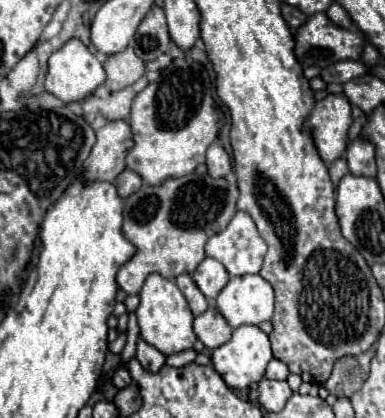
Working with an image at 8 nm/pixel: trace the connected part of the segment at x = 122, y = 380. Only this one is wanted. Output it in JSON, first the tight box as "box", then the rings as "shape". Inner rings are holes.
{"box":[111,368,131,388],"shape":[[[117,368],[115,374],[111,376],[111,382],[117,386],[117,388],[125,388],[131,384],[131,376],[127,372],[127,368]]]}

